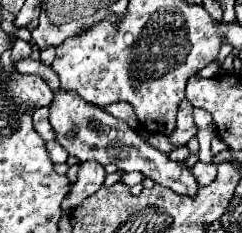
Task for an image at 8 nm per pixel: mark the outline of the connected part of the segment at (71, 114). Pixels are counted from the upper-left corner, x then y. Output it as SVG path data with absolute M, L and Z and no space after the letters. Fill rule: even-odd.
M58 89L52 93L54 93L54 97L50 103L48 119L50 119L50 125L56 133L54 141L58 141L68 151L68 155L74 155L80 161L94 159L102 165L114 163L120 171L140 171L144 177L150 177L154 183L160 183L172 191L176 191L178 195L188 195L188 197L198 195L200 185L194 179L194 175L190 173L190 169L180 167L166 153L150 147L124 121L112 117L110 113L106 113L98 105L92 105L92 103L86 103L84 99L78 99L78 95L74 95L74 91Z

